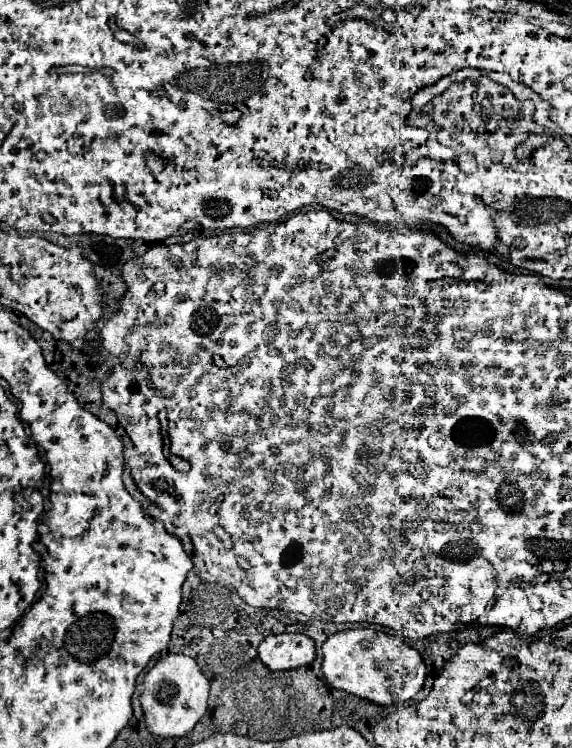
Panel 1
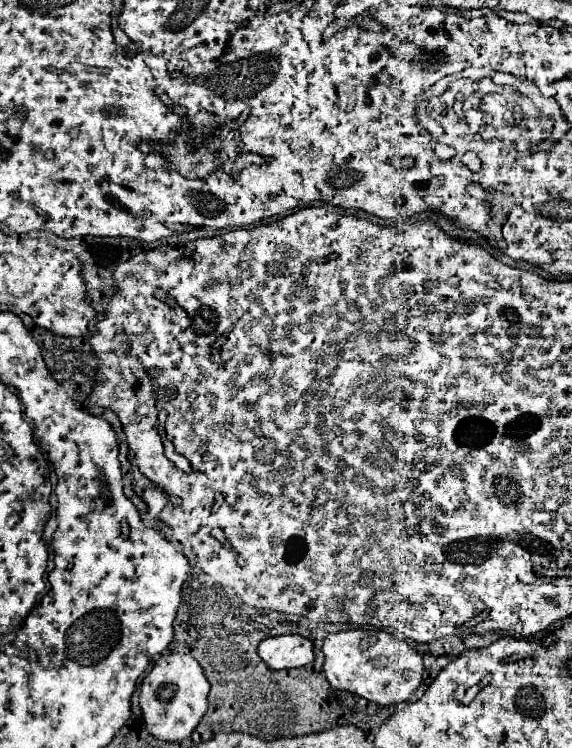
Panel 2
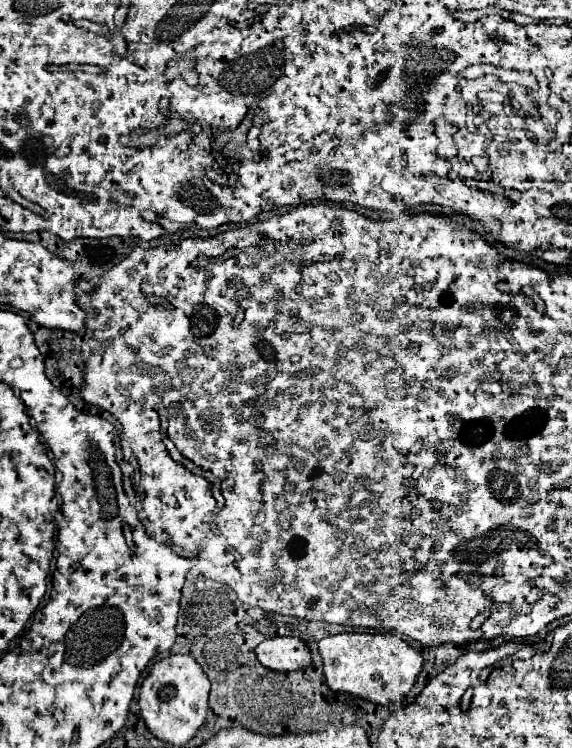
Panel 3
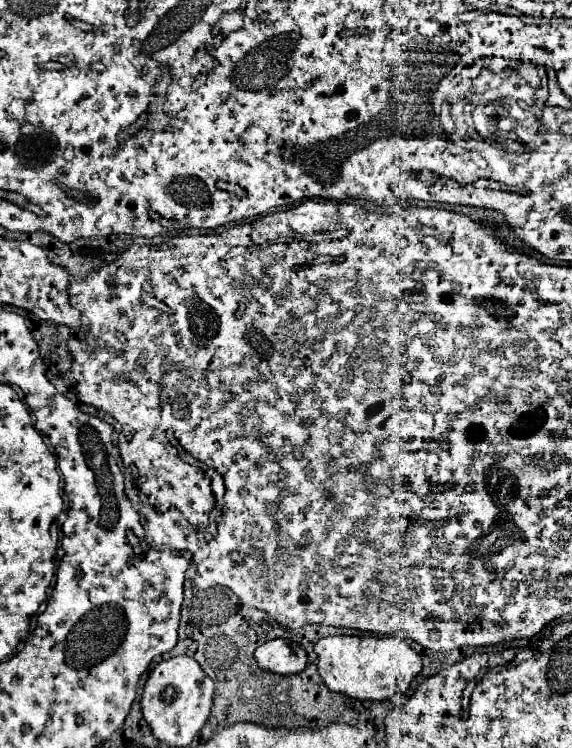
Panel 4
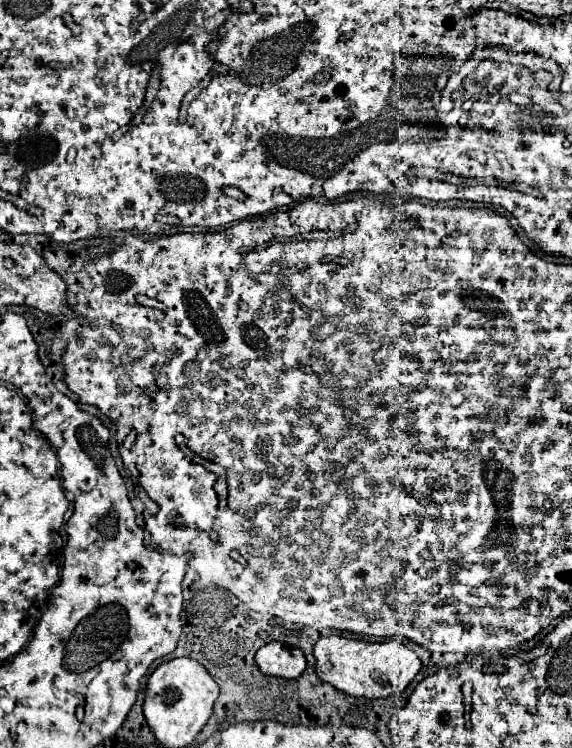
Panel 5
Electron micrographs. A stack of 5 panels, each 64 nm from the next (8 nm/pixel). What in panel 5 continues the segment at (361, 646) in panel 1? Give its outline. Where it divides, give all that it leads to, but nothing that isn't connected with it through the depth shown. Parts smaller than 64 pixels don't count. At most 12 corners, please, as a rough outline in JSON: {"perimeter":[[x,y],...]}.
{"perimeter":[[326,636],[316,674],[354,698],[400,694],[420,672],[400,640]]}

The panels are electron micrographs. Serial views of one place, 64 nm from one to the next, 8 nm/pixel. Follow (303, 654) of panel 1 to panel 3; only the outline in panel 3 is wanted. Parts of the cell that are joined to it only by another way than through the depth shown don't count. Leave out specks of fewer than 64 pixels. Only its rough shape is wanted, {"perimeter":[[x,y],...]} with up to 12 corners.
{"perimeter":[[292,636],[260,642],[266,668],[292,672],[312,662],[308,644]]}

